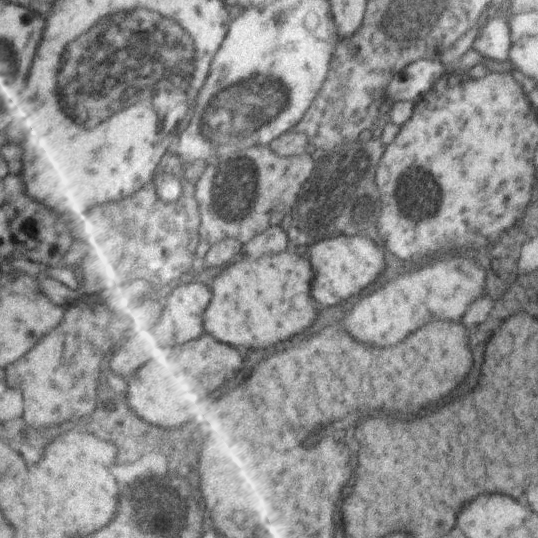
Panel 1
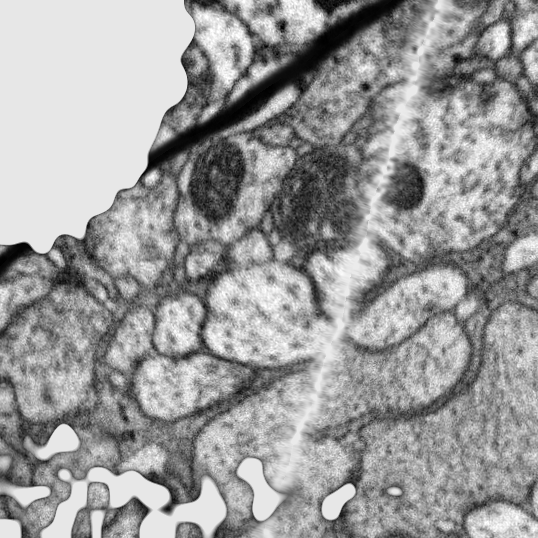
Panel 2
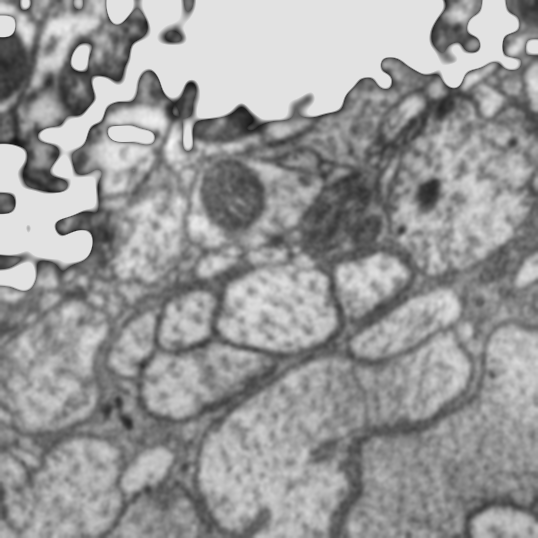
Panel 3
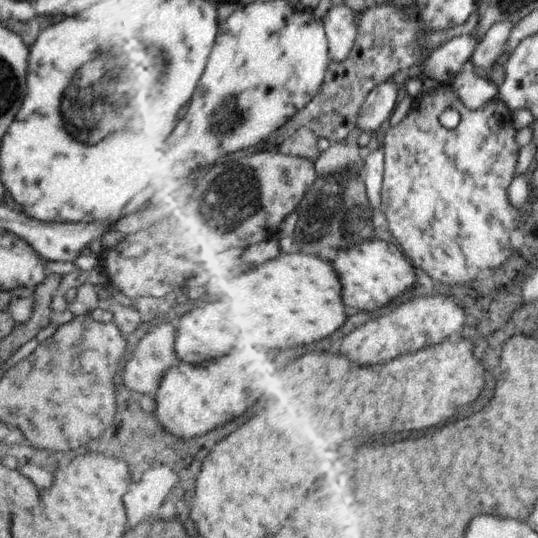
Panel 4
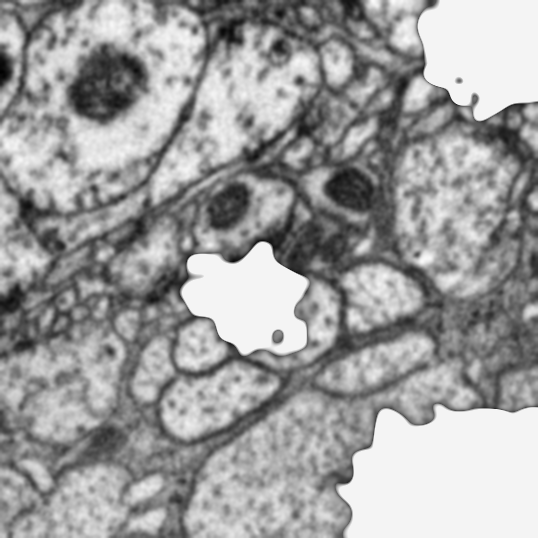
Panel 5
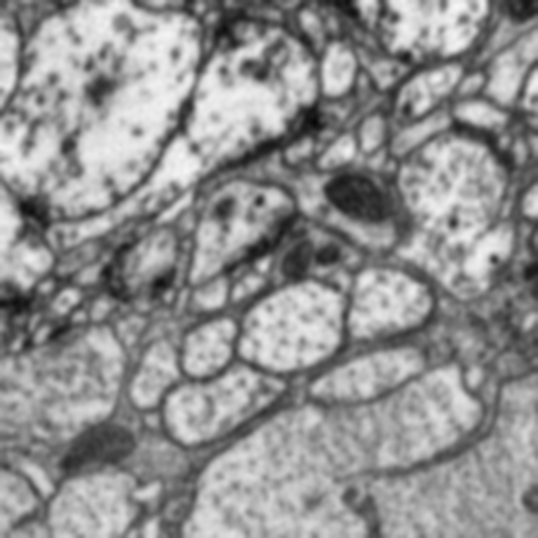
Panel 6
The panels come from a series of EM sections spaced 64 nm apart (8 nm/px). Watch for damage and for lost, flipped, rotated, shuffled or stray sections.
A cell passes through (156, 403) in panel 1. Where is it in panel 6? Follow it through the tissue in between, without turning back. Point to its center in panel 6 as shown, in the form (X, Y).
(197, 413)

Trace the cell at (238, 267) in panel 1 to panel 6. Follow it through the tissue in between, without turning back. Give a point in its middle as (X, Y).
(290, 331)

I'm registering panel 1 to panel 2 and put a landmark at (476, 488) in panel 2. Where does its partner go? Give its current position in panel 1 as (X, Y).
(474, 490)

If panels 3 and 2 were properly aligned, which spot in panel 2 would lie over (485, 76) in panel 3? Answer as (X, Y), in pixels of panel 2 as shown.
(485, 62)

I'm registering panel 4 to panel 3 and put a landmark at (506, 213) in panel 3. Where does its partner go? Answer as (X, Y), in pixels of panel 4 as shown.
(496, 217)

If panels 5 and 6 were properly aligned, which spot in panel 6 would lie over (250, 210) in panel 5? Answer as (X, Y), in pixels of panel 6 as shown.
(250, 210)

